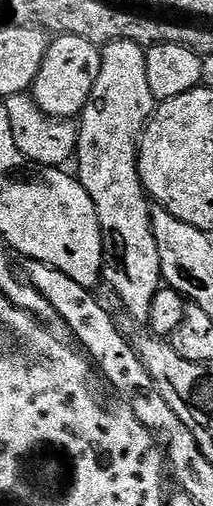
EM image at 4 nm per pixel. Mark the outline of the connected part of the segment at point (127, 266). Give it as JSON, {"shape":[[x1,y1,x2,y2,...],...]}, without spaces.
{"shape":[[125,39,103,44,96,85,78,116,75,174,86,193,90,193,90,201,94,201,98,213,104,242,101,276,114,289,129,315,140,323,147,322,154,297,162,286,150,196,140,180,140,138,157,106,146,77,145,48]]}

